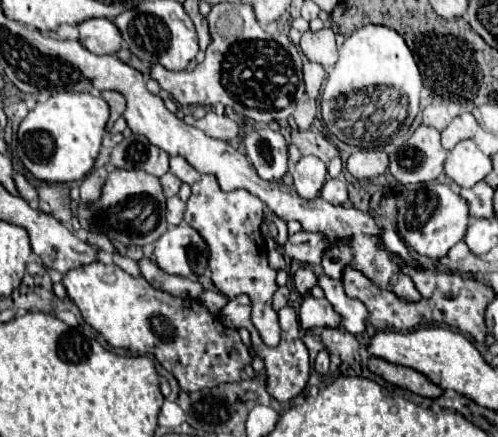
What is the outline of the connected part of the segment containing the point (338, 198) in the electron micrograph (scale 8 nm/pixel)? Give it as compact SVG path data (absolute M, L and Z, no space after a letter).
M328 177L324 187L322 187L322 193L320 193L322 199L326 199L328 203L334 203L334 205L342 205L348 201L348 191L346 191L346 185L340 181L340 179L334 179L334 177Z

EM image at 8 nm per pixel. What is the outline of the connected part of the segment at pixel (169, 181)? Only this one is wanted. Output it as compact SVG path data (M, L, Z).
M164 173L164 175L160 177L160 183L162 183L162 187L164 187L164 195L166 195L166 197L178 195L178 189L180 189L180 185L182 185L182 181L180 181L176 175L172 175L172 173Z

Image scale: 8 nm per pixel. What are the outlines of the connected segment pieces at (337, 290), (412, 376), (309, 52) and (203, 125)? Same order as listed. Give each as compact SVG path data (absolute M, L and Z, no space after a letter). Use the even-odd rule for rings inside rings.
M326 275L320 277L318 285L324 289L326 299L332 303L332 307L342 315L342 327L350 331L352 335L360 335L366 331L368 323L368 309L358 299L352 299L344 293L342 281L334 281Z
M370 357L368 359L368 369L376 375L380 375L384 381L392 383L392 385L398 385L402 389L408 389L416 395L422 395L422 397L440 397L442 395L442 389L438 385L434 385L432 381L428 381L422 373L410 369L410 367L402 367L402 365L394 365L394 363L388 363L380 357Z
M324 27L320 31L306 31L302 33L300 39L300 47L304 51L304 55L314 61L320 63L324 67L332 67L338 59L338 49L336 49L336 41L334 41L334 31Z
M208 111L202 119L186 117L186 123L202 129L206 135L210 135L214 139L224 139L224 141L230 141L232 137L236 137L238 129L240 129L232 119L228 119L226 115L216 115L214 111Z

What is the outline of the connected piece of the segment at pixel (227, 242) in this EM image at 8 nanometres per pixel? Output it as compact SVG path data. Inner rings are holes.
M202 175L200 181L192 185L192 195L186 203L184 221L192 225L208 243L212 271L212 281L216 289L226 297L236 297L246 293L252 299L252 323L258 329L262 341L268 347L280 343L280 325L276 311L272 309L272 295L278 289L276 271L268 265L266 241L260 231L264 221L264 203L256 199L250 191L222 191L214 175Z

